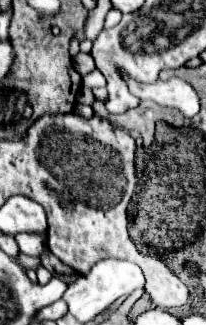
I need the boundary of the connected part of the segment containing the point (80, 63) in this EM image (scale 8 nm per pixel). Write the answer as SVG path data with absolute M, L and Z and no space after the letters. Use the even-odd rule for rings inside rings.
M80 53L80 55L74 59L74 67L76 67L76 71L84 77L84 75L88 75L90 71L96 69L96 63L94 63L94 59L92 59L90 53Z

